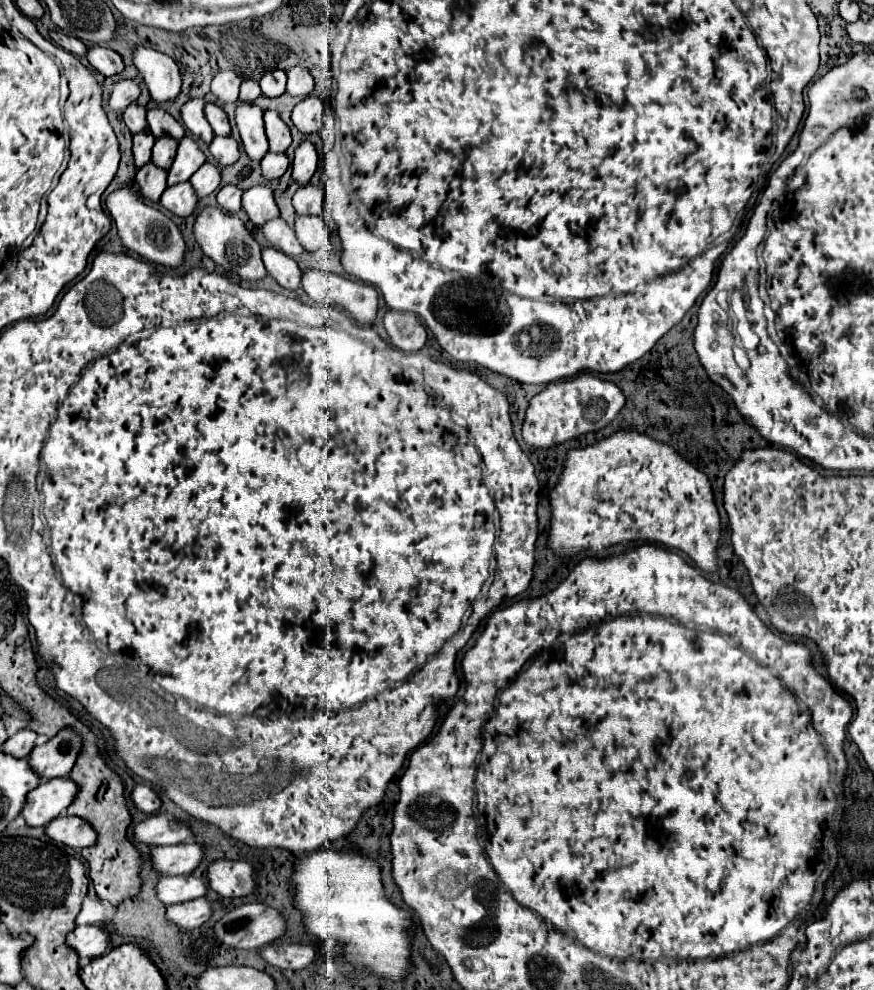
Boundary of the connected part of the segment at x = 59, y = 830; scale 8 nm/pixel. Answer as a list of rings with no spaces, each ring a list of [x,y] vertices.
[[[58,815],[58,819],[50,821],[44,827],[44,833],[54,843],[70,847],[74,851],[94,845],[94,829],[84,819],[72,815]]]

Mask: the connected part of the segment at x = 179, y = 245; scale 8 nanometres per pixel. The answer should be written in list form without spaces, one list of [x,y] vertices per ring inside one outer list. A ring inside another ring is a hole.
[[[116,189],[106,197],[106,207],[118,227],[118,235],[122,243],[130,249],[142,255],[144,259],[152,263],[160,263],[164,267],[178,267],[184,259],[184,239],[180,229],[174,221],[170,221],[164,213],[160,213],[156,207],[150,207],[138,199],[138,195],[130,189]]]

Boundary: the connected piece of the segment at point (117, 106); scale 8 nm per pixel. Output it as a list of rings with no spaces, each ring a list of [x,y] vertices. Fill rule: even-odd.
[[[132,79],[116,81],[108,97],[108,105],[112,107],[112,111],[124,111],[130,103],[138,99],[138,95],[140,95],[140,87]]]

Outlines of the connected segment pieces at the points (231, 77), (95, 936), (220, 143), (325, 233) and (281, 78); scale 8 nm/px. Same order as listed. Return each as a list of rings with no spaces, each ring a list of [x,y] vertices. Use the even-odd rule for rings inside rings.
[[[220,71],[212,79],[212,93],[222,103],[236,103],[240,83],[242,83],[242,79],[234,71]]]
[[[82,925],[66,937],[66,945],[74,949],[80,959],[94,959],[106,953],[108,933],[96,925]]]
[[[214,137],[210,143],[210,153],[214,155],[214,159],[226,167],[238,161],[238,143],[234,141],[234,137]]]
[[[296,215],[294,231],[306,251],[316,251],[330,239],[330,229],[324,219],[316,215]]]
[[[282,69],[266,73],[260,79],[260,89],[262,89],[262,95],[266,95],[266,97],[282,95],[286,91],[286,73]]]

